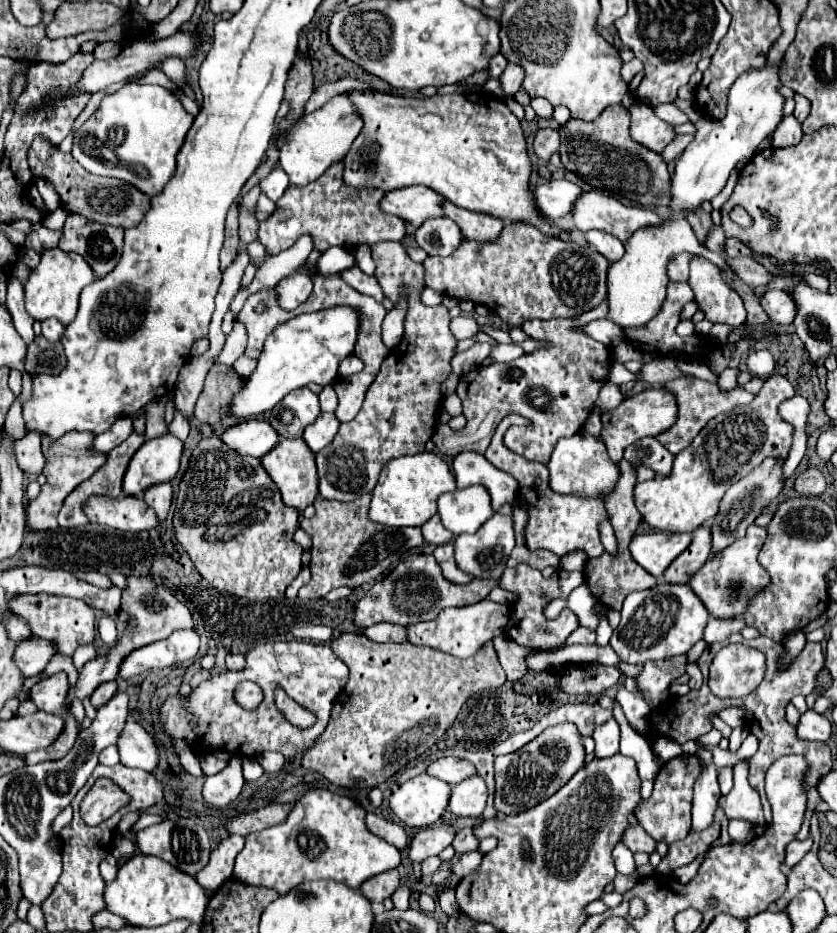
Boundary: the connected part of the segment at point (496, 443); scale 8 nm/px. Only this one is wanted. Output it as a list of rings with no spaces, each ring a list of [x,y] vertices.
[[[509,414],[501,420],[501,424],[497,426],[495,434],[492,437],[491,444],[485,452],[485,458],[497,466],[499,470],[511,474],[517,482],[519,482],[519,500],[527,506],[527,526],[525,526],[525,536],[527,536],[527,546],[531,550],[537,548],[547,548],[551,552],[555,552],[557,556],[565,556],[567,552],[573,550],[583,550],[589,558],[593,556],[601,556],[603,554],[603,544],[599,540],[599,530],[597,524],[607,518],[605,506],[603,502],[591,502],[591,498],[573,498],[573,496],[559,496],[553,494],[549,490],[547,484],[547,466],[539,464],[539,462],[529,462],[523,456],[517,456],[513,452],[509,452],[503,446],[503,434],[507,432],[509,426],[513,424],[521,424],[525,426],[525,418],[519,414]]]

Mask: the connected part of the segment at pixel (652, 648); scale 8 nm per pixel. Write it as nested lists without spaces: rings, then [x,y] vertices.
[[[657,584],[653,590],[639,590],[625,598],[621,622],[613,630],[611,646],[627,664],[645,664],[647,660],[663,660],[687,654],[689,648],[703,638],[709,610],[697,598],[689,584]]]

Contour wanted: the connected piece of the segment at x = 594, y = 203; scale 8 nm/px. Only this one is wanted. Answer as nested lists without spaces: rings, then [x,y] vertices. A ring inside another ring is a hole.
[[[592,189],[590,191],[584,191],[577,196],[577,200],[573,202],[573,208],[571,208],[571,216],[575,218],[575,226],[577,230],[585,232],[585,230],[605,230],[613,236],[617,236],[621,242],[625,242],[635,230],[643,228],[643,226],[649,226],[649,224],[657,224],[661,222],[661,218],[653,212],[653,210],[647,210],[647,208],[629,208],[629,206],[623,206],[621,202],[615,196],[609,196],[609,194],[603,194],[601,190]]]

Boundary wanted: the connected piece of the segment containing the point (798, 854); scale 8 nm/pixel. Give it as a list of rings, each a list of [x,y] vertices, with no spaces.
[[[807,838],[807,840],[793,840],[787,844],[787,856],[785,856],[785,864],[791,868],[795,866],[811,848],[813,844],[813,838]]]

